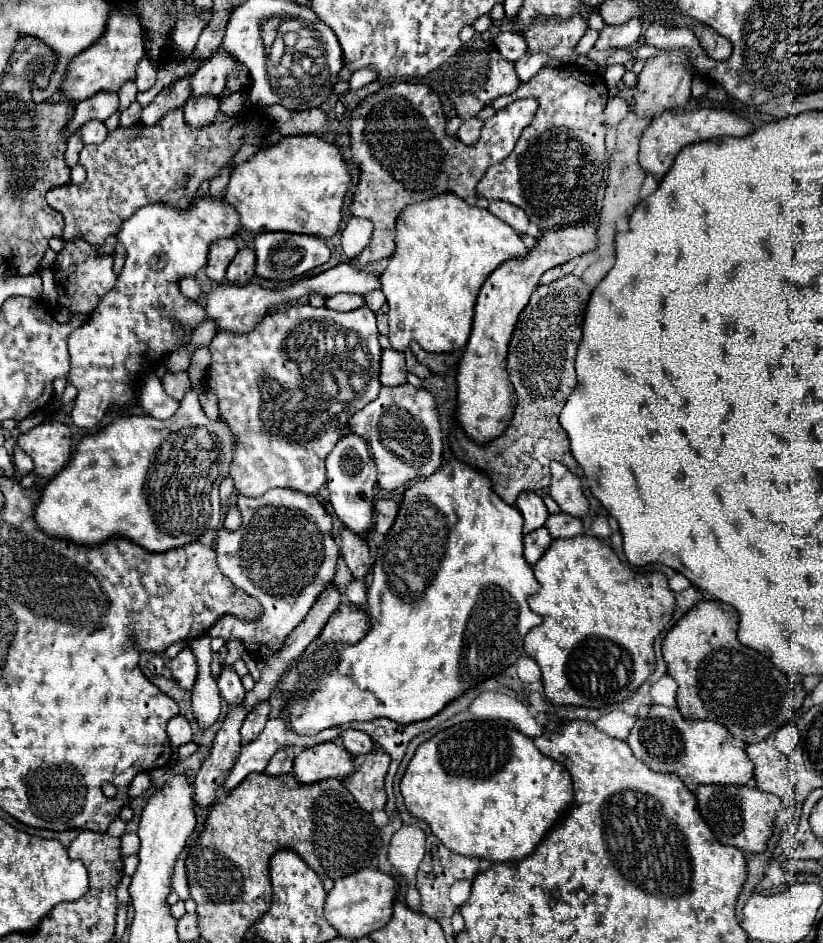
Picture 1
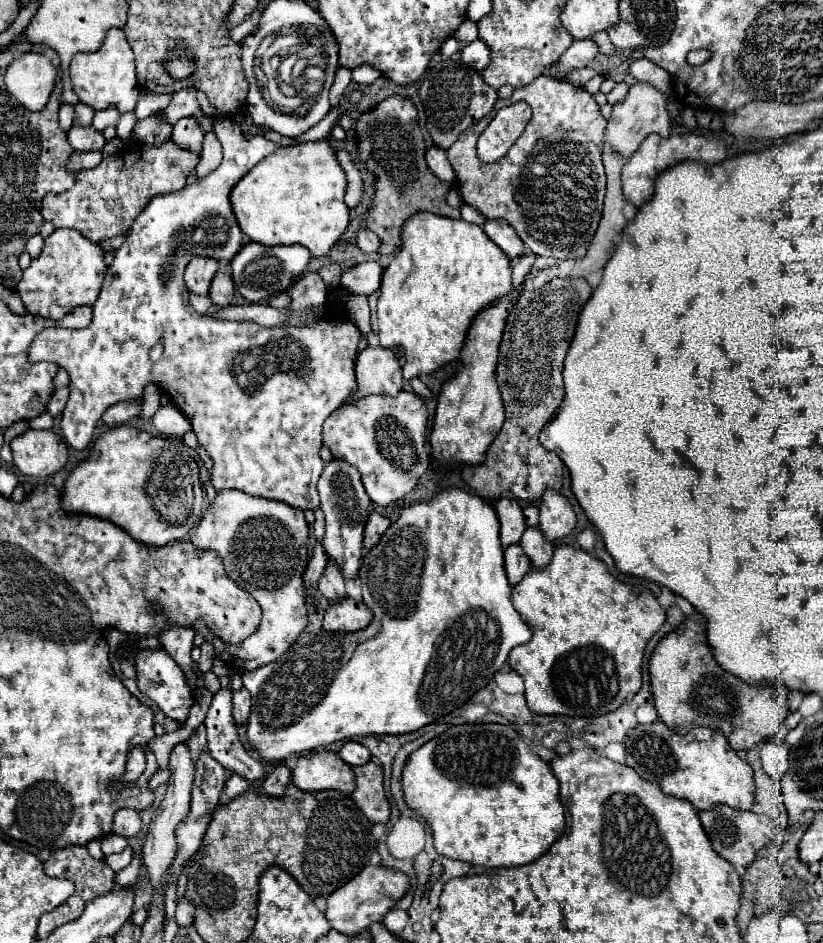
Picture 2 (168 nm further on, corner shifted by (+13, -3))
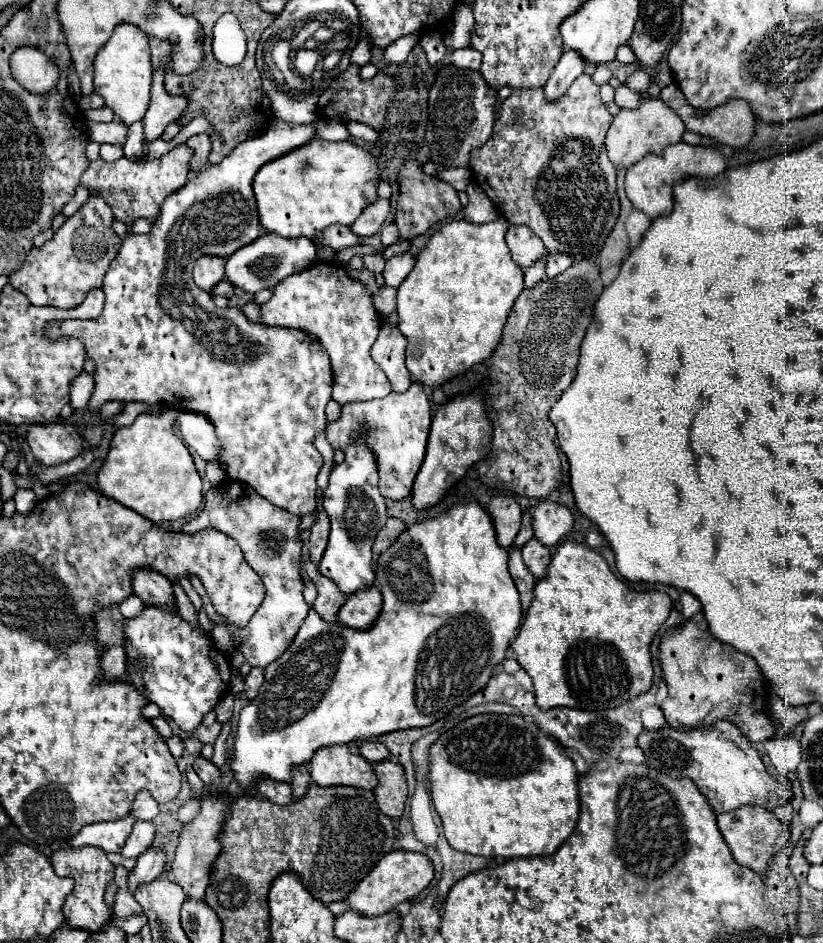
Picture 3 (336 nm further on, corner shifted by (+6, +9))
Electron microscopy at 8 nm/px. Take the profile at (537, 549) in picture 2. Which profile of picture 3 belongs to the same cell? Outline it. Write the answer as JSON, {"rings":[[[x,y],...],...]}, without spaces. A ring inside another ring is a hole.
{"rings":[[[532,537],[522,547],[522,557],[524,557],[524,563],[528,565],[528,569],[532,571],[532,575],[536,579],[546,575],[546,569],[548,569],[548,563],[550,563],[550,549],[544,543],[536,541],[536,537]]]}

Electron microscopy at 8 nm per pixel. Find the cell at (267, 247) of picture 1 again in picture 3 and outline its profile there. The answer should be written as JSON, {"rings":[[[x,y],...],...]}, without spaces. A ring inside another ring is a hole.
{"rings":[[[264,233],[256,241],[244,245],[242,249],[238,249],[234,255],[230,255],[226,259],[226,277],[236,287],[240,287],[248,293],[258,293],[262,289],[274,289],[284,277],[310,267],[316,261],[314,249],[316,247],[312,241],[308,241],[308,237],[286,239],[280,235]]]}

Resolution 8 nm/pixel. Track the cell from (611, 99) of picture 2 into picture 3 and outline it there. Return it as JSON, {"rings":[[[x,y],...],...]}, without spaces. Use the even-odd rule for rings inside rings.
{"rings":[[[626,83],[616,87],[616,97],[614,97],[614,101],[616,101],[618,107],[638,107],[636,103],[640,103],[640,99],[642,99],[640,93],[634,91],[634,89],[630,89]]]}

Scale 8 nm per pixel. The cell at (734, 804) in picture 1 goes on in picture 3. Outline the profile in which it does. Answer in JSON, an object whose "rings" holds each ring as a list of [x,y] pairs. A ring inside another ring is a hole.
{"rings":[[[742,805],[732,813],[718,813],[716,819],[718,819],[718,829],[724,841],[728,843],[734,859],[744,867],[754,869],[756,873],[764,873],[770,857],[782,851],[790,841],[790,831],[780,823],[776,813],[770,809],[762,809],[756,805]]]}

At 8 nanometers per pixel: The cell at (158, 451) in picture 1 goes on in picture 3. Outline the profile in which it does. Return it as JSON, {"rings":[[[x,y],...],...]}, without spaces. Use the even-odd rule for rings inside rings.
{"rings":[[[173,407],[167,410],[156,415],[138,415],[132,425],[120,427],[112,435],[108,457],[96,475],[96,489],[104,497],[122,503],[154,523],[190,519],[202,503],[202,479],[194,467],[194,459],[174,435],[178,411]]]}

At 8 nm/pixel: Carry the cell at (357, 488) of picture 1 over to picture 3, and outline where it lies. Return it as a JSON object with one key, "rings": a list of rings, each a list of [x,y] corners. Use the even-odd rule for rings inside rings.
{"rings":[[[348,447],[346,459],[336,463],[330,471],[330,483],[324,491],[324,511],[330,517],[330,541],[318,571],[330,577],[344,593],[354,593],[358,589],[370,587],[374,583],[372,561],[372,541],[378,529],[386,523],[386,499],[378,491],[378,471],[376,459],[366,447]]]}

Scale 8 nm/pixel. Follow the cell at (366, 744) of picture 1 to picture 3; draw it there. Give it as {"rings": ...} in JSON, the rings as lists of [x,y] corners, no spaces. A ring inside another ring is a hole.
{"rings":[[[364,741],[364,743],[360,745],[360,753],[362,753],[364,759],[370,761],[370,763],[388,759],[388,755],[390,755],[390,751],[386,749],[386,745],[382,745],[380,741]]]}

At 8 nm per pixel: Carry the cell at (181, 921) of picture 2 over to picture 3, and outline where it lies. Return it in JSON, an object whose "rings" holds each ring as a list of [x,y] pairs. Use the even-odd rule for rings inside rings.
{"rings":[[[204,795],[200,813],[180,833],[180,843],[176,849],[172,869],[168,871],[168,879],[176,881],[180,887],[184,887],[184,893],[192,899],[204,899],[210,867],[220,853],[220,843],[216,841],[216,835],[220,833],[220,825],[224,823],[226,815],[228,815],[228,805],[224,805],[218,799],[218,795]]]}

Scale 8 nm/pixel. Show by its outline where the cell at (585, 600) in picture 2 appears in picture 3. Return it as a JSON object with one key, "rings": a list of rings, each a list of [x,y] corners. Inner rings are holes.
{"rings":[[[564,541],[554,553],[546,577],[536,581],[526,619],[518,637],[512,641],[518,663],[534,681],[536,705],[540,709],[610,709],[648,691],[652,685],[648,649],[652,637],[668,619],[670,607],[672,601],[664,591],[636,591],[610,571],[606,559],[598,551],[576,541]]]}

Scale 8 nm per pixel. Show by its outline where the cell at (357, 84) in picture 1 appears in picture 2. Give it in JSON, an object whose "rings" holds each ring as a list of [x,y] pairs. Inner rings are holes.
{"rings":[[[371,65],[369,67],[357,67],[353,69],[353,81],[355,83],[361,83],[361,85],[369,85],[373,83],[377,77],[381,77],[383,73],[379,69],[373,69]]]}

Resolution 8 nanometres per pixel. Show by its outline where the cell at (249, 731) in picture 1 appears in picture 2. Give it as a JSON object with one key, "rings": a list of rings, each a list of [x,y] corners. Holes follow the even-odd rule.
{"rings":[[[239,689],[233,693],[233,717],[237,723],[247,723],[251,711],[251,695],[247,689]]]}

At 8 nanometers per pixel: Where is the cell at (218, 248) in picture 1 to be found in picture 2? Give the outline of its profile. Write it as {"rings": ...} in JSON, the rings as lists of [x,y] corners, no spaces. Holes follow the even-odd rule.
{"rings":[[[195,257],[185,271],[187,289],[197,295],[207,295],[217,269],[219,269],[219,261],[207,257]]]}

